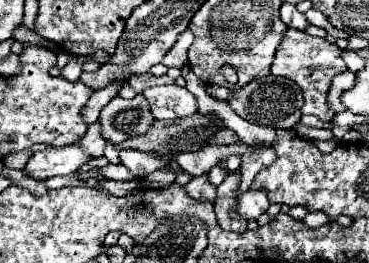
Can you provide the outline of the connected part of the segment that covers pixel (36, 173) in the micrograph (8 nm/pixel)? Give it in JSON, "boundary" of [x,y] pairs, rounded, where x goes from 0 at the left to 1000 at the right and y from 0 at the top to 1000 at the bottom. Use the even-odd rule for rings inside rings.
{"boundary":[[[133,555],[122,578],[95,578],[89,601],[73,616],[62,654],[95,684],[127,684],[138,669],[192,662],[214,646],[236,608],[247,608],[214,555],[176,555],[149,563]]]}

